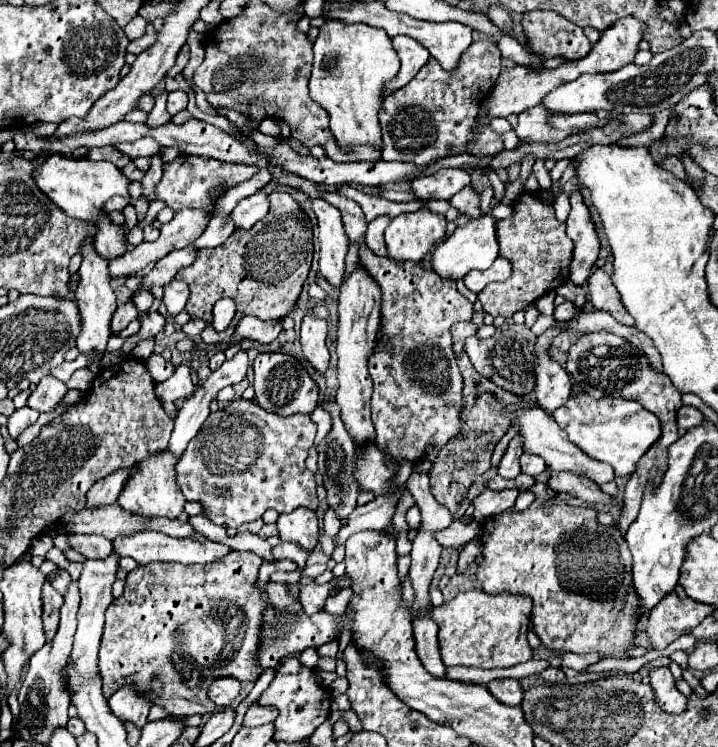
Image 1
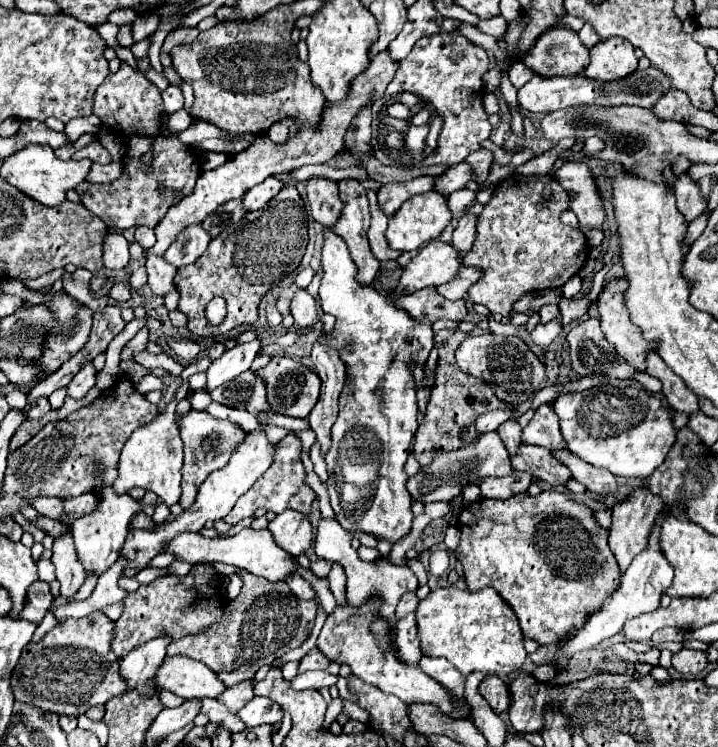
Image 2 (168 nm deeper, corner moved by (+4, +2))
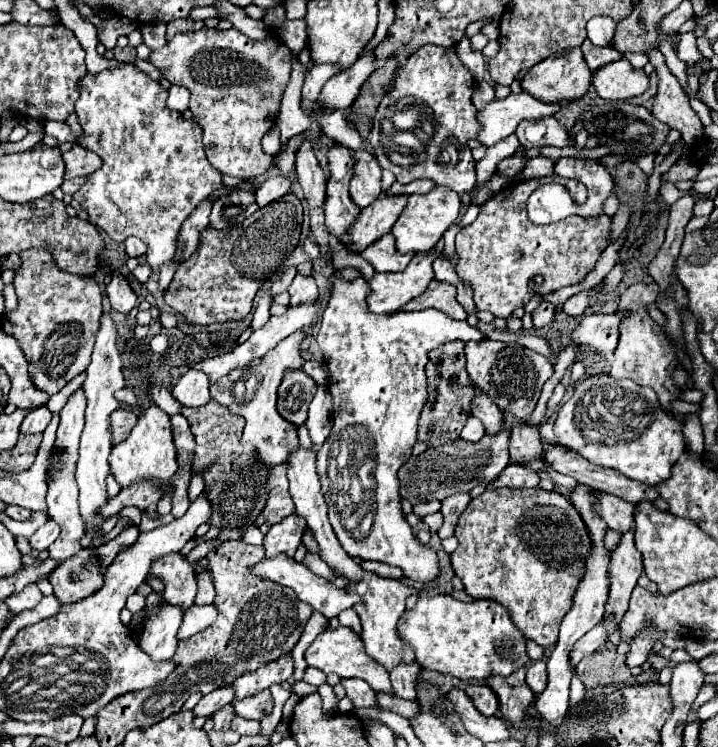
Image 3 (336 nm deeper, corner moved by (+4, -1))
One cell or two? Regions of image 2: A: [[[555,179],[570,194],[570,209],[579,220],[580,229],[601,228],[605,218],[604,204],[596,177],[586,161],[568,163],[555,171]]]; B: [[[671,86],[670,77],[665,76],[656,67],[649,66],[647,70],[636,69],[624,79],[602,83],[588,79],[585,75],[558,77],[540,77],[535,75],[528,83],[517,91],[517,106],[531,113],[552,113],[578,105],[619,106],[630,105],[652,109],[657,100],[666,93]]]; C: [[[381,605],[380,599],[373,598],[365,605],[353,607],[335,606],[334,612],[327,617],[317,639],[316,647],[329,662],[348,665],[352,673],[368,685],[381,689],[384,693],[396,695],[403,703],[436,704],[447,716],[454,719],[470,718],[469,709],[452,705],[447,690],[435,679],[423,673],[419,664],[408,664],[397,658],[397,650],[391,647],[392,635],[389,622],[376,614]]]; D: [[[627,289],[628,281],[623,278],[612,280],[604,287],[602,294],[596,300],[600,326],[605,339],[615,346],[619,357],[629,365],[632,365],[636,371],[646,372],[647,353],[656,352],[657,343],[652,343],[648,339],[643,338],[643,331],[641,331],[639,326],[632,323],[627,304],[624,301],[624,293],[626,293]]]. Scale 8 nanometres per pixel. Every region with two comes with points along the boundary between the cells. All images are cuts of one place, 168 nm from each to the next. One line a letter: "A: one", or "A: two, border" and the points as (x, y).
A: one
B: one
C: one
D: one

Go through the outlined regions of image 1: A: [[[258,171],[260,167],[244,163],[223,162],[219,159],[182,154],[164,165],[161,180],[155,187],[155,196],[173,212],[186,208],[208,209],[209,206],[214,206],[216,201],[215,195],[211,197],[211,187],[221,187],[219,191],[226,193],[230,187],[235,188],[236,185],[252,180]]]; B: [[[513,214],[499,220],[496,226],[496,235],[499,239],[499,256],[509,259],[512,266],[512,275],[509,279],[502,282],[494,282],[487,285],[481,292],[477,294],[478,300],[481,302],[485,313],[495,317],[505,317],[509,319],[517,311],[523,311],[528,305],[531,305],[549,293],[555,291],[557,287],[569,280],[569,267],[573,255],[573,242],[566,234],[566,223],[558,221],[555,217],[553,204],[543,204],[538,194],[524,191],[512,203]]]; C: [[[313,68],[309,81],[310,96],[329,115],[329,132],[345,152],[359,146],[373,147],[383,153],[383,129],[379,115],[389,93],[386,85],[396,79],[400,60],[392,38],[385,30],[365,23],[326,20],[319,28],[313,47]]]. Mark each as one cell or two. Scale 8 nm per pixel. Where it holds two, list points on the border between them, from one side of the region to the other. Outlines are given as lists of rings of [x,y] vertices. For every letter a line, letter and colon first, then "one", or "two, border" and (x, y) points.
A: one
B: one
C: one

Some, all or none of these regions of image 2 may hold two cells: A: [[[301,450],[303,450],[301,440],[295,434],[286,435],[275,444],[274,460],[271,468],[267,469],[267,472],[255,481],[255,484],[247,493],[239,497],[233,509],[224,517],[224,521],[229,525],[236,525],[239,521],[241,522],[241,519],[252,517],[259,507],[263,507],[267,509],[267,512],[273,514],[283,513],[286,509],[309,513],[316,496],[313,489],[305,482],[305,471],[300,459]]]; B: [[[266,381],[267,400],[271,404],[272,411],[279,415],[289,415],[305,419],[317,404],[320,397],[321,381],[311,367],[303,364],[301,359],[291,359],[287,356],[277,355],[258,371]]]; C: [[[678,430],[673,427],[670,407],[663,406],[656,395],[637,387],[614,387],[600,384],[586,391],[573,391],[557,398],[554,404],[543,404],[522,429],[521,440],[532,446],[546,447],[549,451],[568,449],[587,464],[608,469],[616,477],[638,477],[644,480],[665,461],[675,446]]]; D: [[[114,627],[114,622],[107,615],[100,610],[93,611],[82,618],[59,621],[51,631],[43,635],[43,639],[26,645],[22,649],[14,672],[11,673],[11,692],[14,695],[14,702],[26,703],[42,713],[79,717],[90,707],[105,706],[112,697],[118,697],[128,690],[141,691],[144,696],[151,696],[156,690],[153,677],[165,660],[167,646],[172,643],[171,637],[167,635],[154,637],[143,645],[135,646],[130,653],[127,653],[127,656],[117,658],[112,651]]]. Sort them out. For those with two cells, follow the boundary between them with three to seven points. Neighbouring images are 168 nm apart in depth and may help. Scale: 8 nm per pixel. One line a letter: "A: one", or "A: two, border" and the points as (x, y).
A: one
B: one
C: two, border (552, 404), (560, 433), (568, 448)
D: two, border (120, 658), (119, 671), (126, 681), (128, 689)

